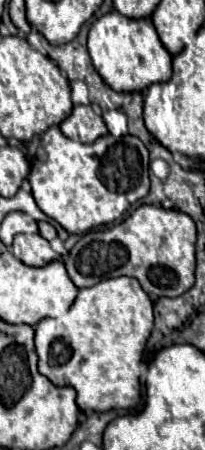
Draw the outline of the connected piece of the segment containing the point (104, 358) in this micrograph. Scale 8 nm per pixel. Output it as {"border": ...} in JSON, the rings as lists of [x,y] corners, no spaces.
{"border":[[[120,276],[100,280],[90,288],[82,288],[66,314],[58,318],[44,318],[34,326],[34,342],[40,358],[38,370],[56,386],[72,386],[78,392],[78,406],[82,410],[104,412],[112,408],[134,408],[140,402],[140,362],[152,324],[152,300],[136,278]]]}

